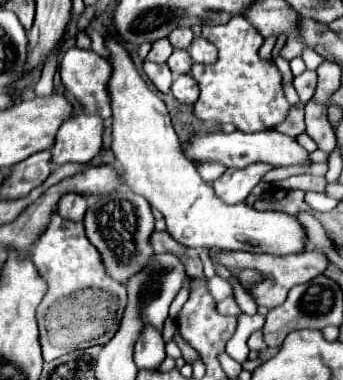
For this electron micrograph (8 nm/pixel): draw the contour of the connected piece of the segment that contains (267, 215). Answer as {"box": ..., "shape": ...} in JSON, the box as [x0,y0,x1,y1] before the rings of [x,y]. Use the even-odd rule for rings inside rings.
{"box":[104,36,308,254],"shape":[[[104,36],[110,52],[112,76],[108,94],[112,98],[112,150],[122,170],[126,186],[144,196],[152,208],[160,210],[166,220],[168,234],[190,248],[222,248],[270,254],[296,254],[308,244],[304,226],[284,212],[258,212],[248,204],[222,202],[212,186],[208,186],[196,166],[186,160],[182,144],[172,128],[166,104],[146,86],[138,74],[128,50],[114,38]]]}

